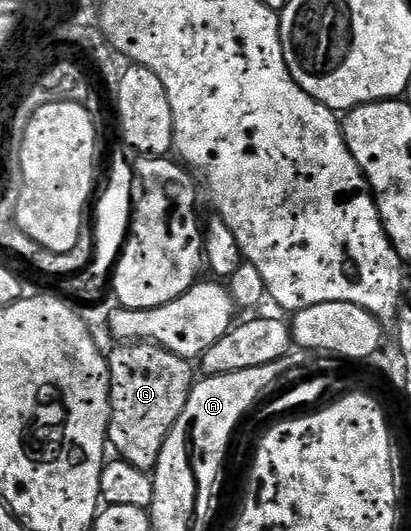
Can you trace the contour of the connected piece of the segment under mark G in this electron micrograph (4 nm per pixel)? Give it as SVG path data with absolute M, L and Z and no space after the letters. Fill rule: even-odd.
M124 342L114 347L115 351L107 354L107 367L109 368L109 376L111 377L111 419L109 420L109 428L107 429L107 441L112 451L116 450L118 457L124 462L133 464L133 468L141 468L148 472L154 471L157 464L157 456L161 456L161 444L165 444L165 436L169 436L169 432L173 428L173 424L177 424L177 416L181 416L181 408L185 408L185 400L189 400L189 392L193 385L193 377L191 378L192 363L188 359L171 354L167 350L161 349L153 342Z

